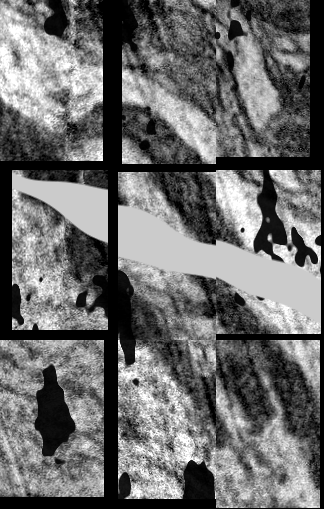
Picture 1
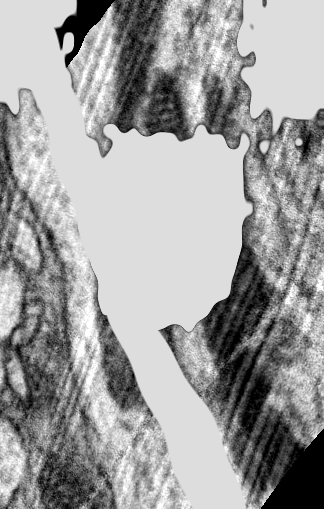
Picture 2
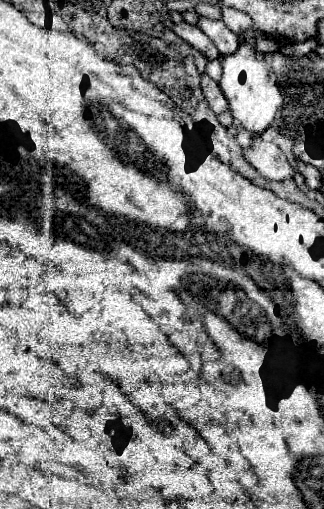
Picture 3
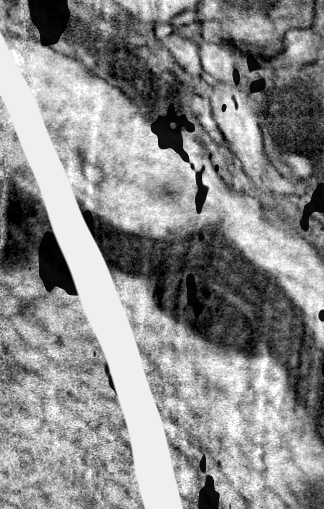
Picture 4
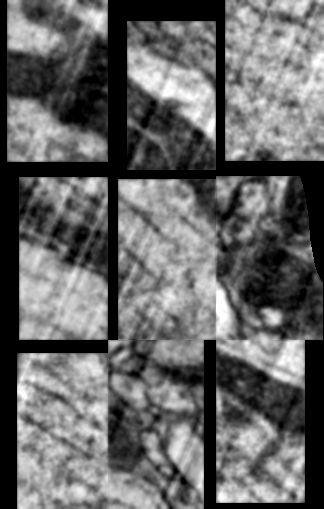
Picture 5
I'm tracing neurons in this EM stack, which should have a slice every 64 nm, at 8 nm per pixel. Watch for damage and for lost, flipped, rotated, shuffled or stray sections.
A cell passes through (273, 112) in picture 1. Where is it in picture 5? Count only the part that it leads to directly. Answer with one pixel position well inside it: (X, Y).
(192, 456)

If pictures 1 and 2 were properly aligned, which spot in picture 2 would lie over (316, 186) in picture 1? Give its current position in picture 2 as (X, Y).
(4, 215)

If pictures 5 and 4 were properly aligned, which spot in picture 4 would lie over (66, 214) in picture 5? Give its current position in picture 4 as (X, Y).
(97, 26)

